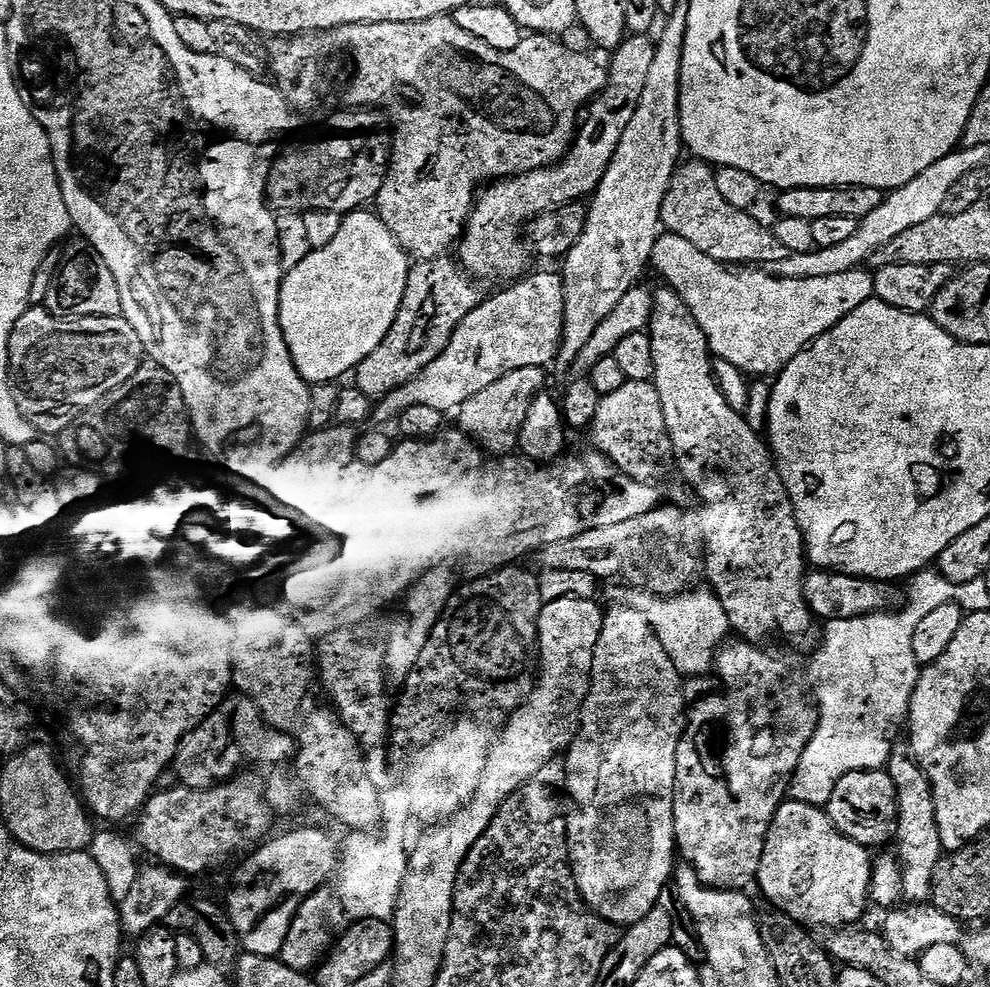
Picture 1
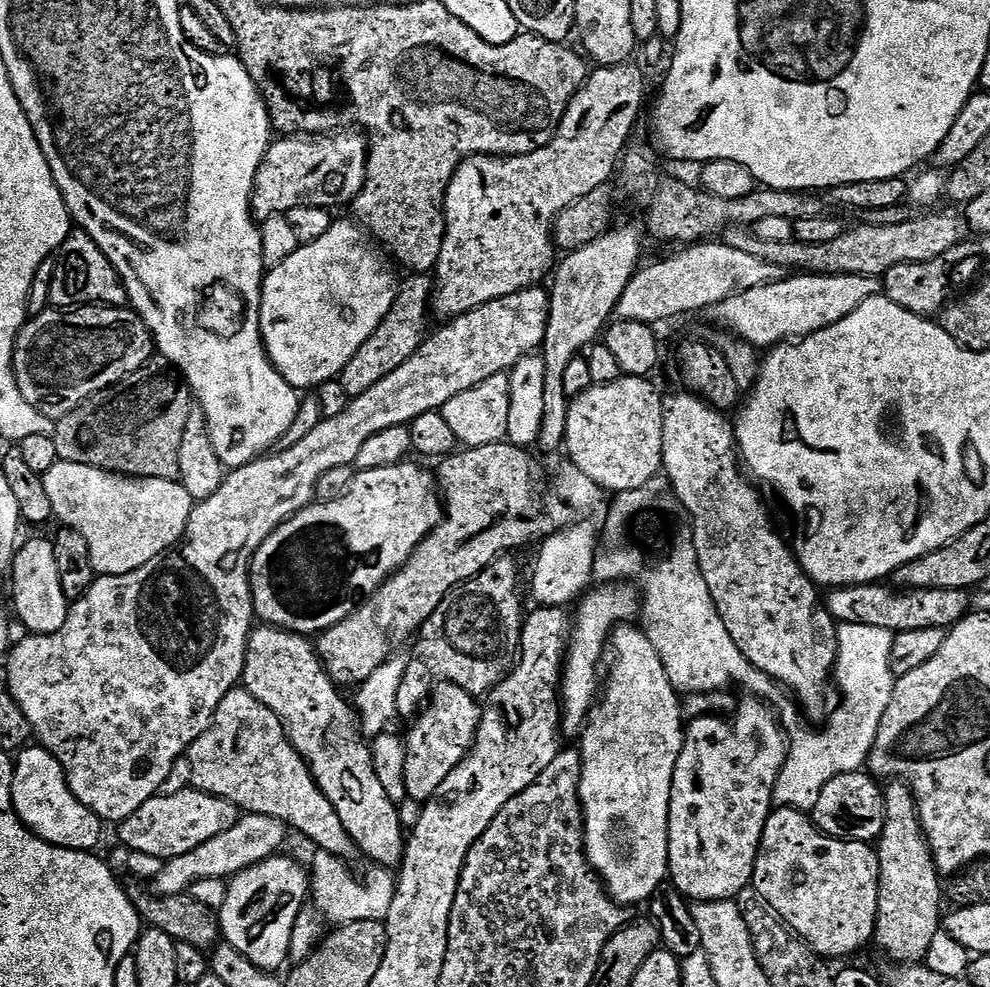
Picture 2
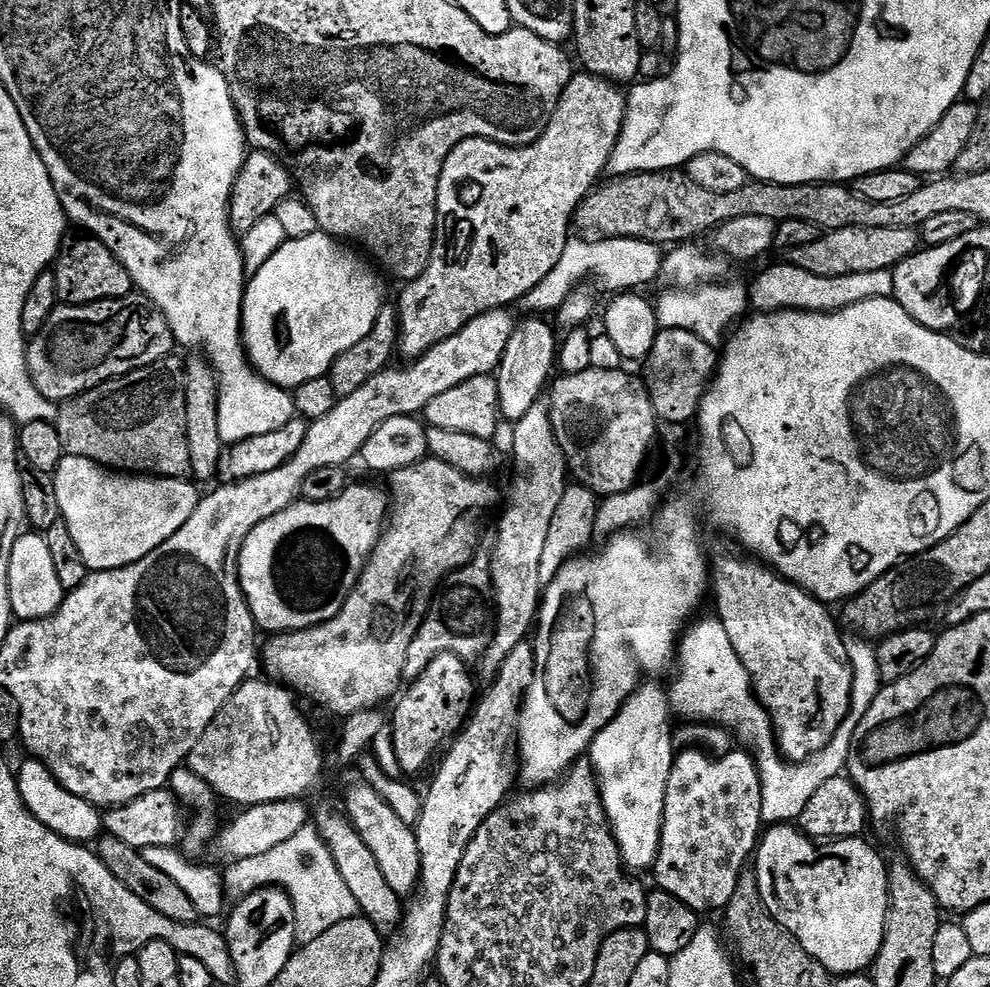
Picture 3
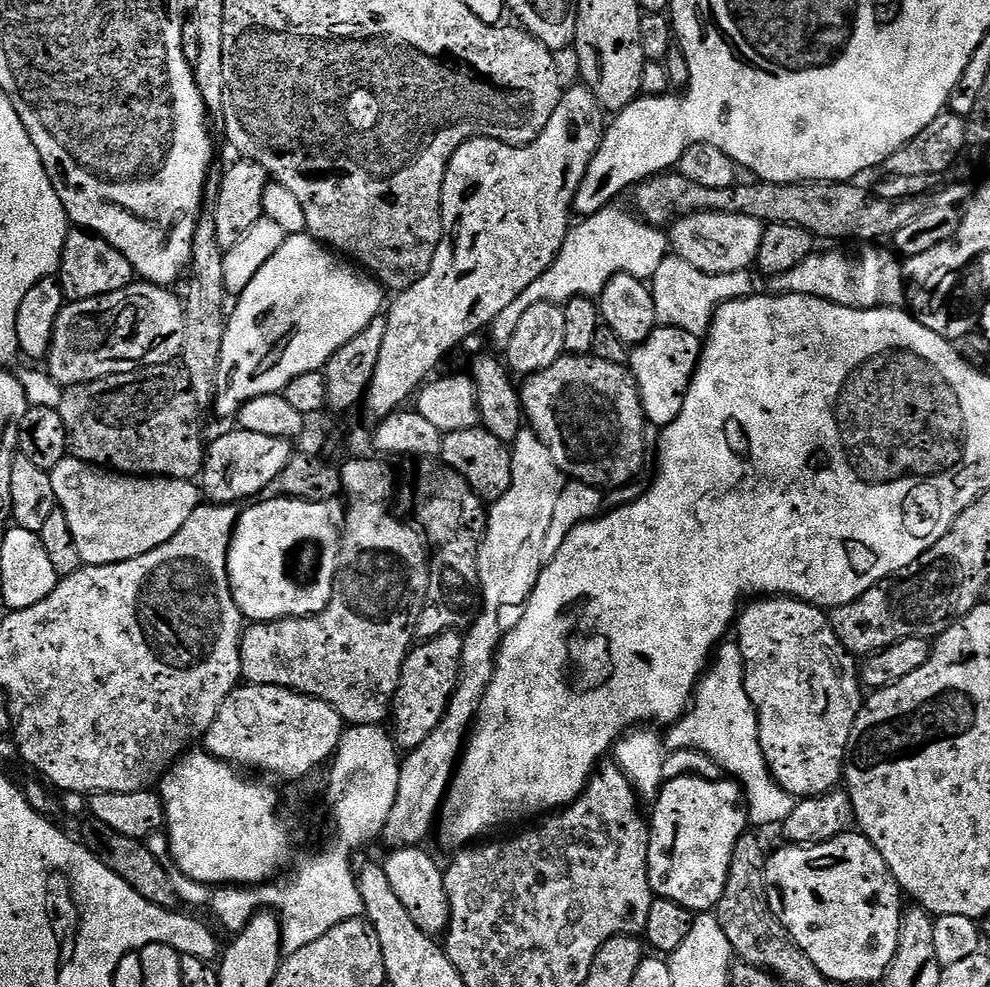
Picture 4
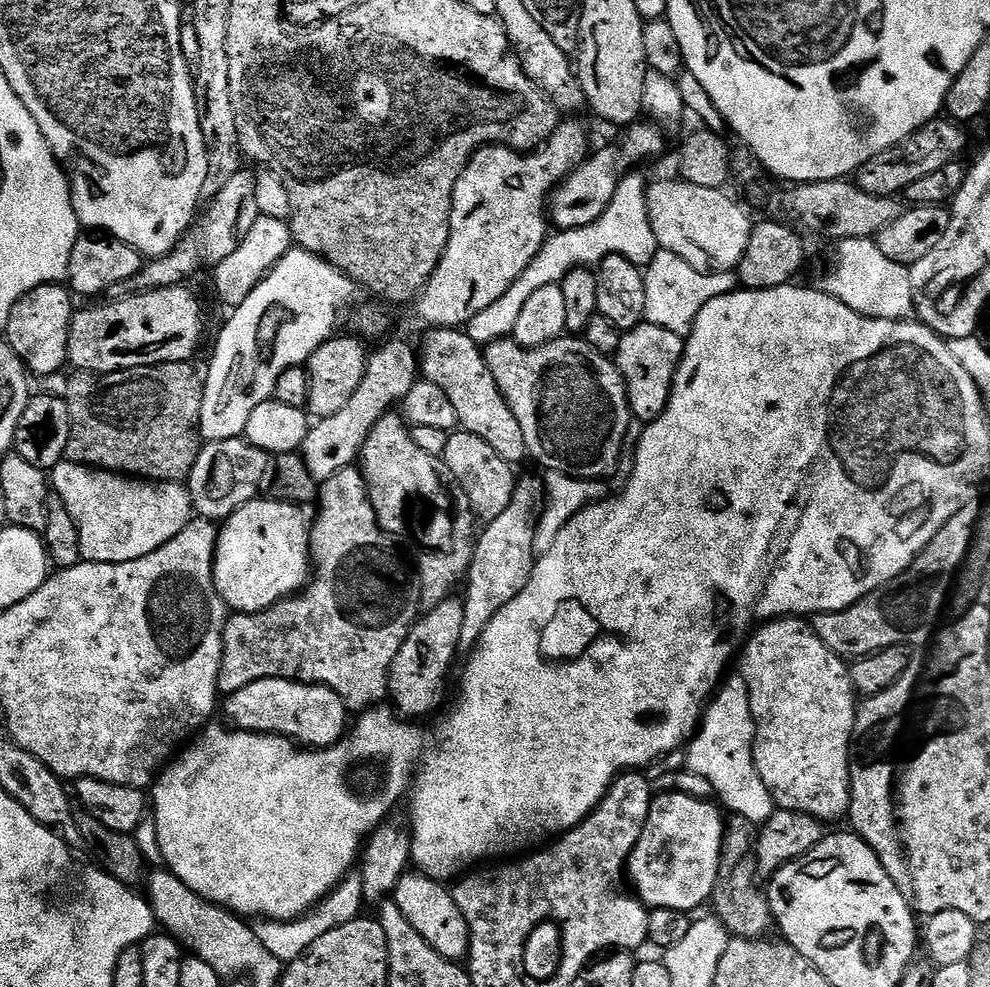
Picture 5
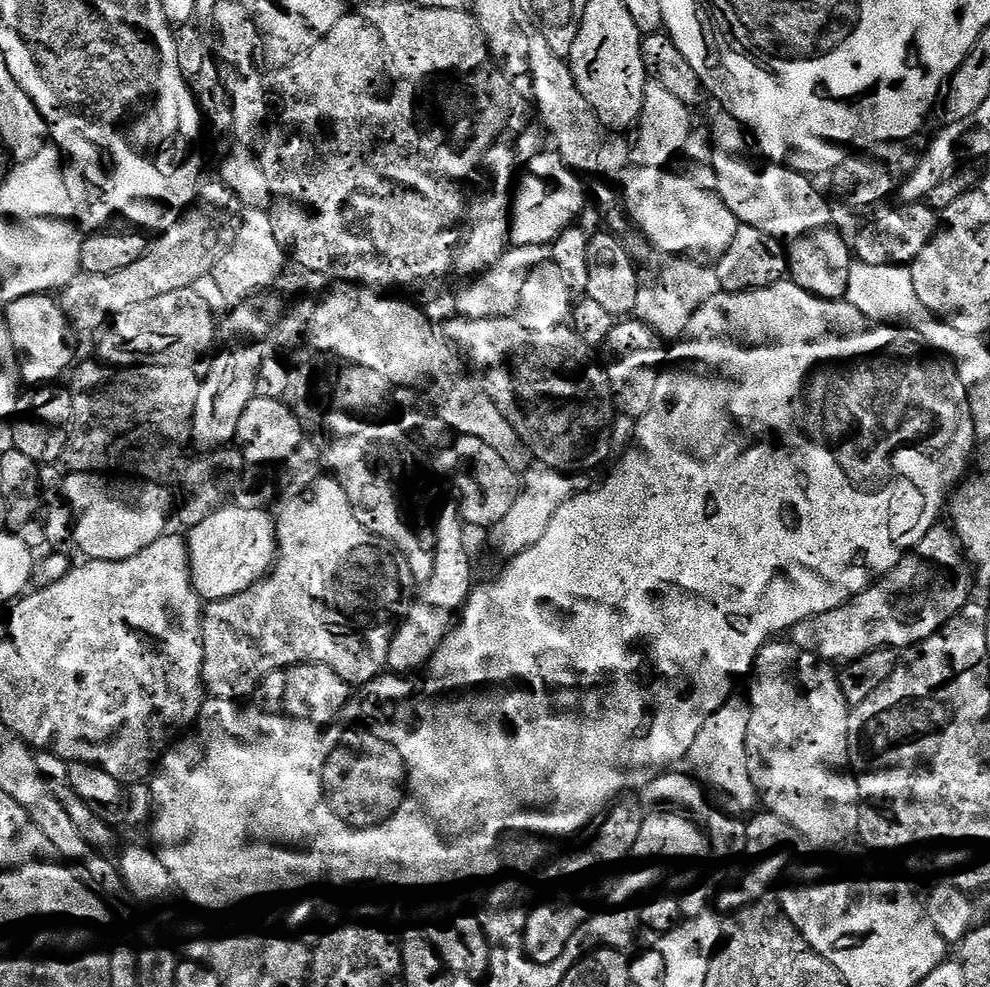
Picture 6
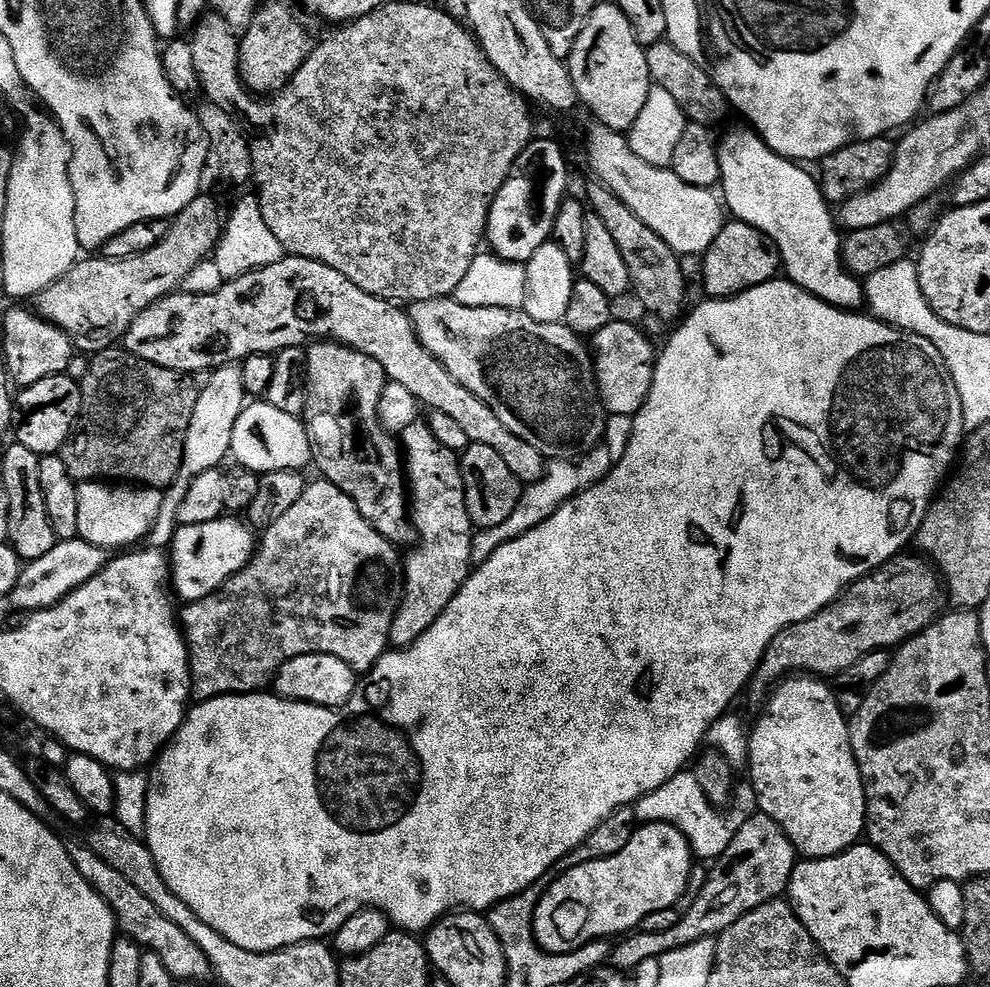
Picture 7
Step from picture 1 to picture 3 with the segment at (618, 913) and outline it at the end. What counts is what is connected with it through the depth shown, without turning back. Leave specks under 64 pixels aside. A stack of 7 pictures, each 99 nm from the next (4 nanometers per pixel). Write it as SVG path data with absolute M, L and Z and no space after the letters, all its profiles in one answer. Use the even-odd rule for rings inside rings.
M656 682L649 684L652 684L649 688L641 687L624 703L618 715L594 738L590 749L608 825L620 847L624 867L636 874L643 868L651 869L656 862L662 838L666 786L674 759L674 716L668 707L668 693Z

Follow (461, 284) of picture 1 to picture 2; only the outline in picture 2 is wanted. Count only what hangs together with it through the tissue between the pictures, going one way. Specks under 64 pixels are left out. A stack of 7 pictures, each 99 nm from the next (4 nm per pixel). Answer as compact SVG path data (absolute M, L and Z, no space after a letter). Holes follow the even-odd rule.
M412 274L407 278L409 280L399 281L394 302L378 330L374 330L374 334L370 334L370 338L358 346L358 354L346 362L339 374L342 390L346 390L349 398L366 394L366 390L382 382L386 374L394 374L394 370L398 370L398 366L402 366L402 362L406 362L406 358L410 358L410 354L414 354L414 350L418 350L418 346L422 346L429 335L428 316L434 291L433 277L428 274Z

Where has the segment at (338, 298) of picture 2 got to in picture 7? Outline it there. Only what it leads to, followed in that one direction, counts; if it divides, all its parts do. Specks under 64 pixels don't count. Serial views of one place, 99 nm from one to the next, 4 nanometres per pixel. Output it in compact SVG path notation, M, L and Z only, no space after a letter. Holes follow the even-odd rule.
M235 363L225 364L224 367L215 369L208 378L208 385L200 388L198 406L194 406L194 418L190 418L190 430L186 434L186 446L180 472L172 487L163 493L164 501L150 533L150 544L154 548L167 549L171 545L172 539L175 538L178 527L176 522L178 506L182 506L192 481L197 476L209 475L216 470L212 468L218 467L224 459L226 461L229 459L234 438L234 426L246 407L242 374Z

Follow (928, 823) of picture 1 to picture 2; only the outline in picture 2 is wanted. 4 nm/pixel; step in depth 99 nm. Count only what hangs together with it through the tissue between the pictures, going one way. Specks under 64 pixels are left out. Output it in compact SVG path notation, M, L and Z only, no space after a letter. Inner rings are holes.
M892 782L884 788L884 825L875 849L880 885L874 944L889 956L889 961L919 964L927 957L934 934L942 928L942 877L924 839L914 794L903 782Z

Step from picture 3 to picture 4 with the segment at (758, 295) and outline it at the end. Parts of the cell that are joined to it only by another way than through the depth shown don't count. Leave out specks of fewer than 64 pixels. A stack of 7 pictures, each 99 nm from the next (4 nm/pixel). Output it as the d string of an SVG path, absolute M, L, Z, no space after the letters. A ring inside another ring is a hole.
M876 246L869 248L872 249L861 256L813 251L812 255L798 262L798 266L786 270L786 274L771 277L771 291L776 294L802 294L822 298L847 308L900 308L906 300L901 261L891 251L879 252Z

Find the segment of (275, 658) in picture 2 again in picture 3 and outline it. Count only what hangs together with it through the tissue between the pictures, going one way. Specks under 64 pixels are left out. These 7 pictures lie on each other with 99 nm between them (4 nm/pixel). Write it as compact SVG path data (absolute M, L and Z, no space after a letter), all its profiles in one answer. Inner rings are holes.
M357 782L348 788L344 796L344 808L348 820L358 830L362 842L370 846L374 859L386 878L386 886L394 890L401 898L408 898L419 889L422 858L418 854L418 838L416 829L402 822L386 801L365 782Z

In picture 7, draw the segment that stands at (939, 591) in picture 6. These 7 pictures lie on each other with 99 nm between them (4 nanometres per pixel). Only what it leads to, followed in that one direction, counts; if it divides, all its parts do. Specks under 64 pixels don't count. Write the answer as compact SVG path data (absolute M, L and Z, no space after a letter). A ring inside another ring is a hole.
M901 554L895 556L893 560L887 560L882 567L875 568L870 576L863 576L861 580L856 580L849 588L844 589L840 599L826 605L818 614L783 628L764 651L764 657L760 660L756 674L750 681L750 692L763 697L769 689L779 684L789 674L811 674L816 678L839 677L866 654L895 649L931 626L932 621L937 619L941 611L939 608L940 596L942 600L942 577L923 555L908 555Z

